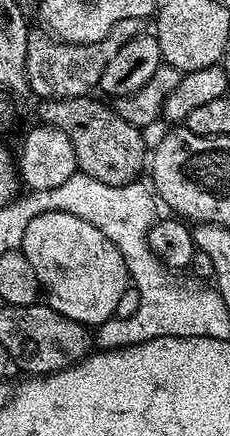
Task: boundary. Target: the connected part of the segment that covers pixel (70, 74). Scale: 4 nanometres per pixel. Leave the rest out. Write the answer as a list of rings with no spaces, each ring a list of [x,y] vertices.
[[[129,22],[114,26],[106,38],[93,44],[62,44],[59,40],[49,38],[47,35],[33,35],[28,42],[26,50],[26,78],[28,79],[28,92],[40,96],[41,101],[65,100],[78,98],[91,93],[99,85],[102,70],[110,63],[110,58],[126,46],[133,38],[141,35],[142,28],[139,23]]]

